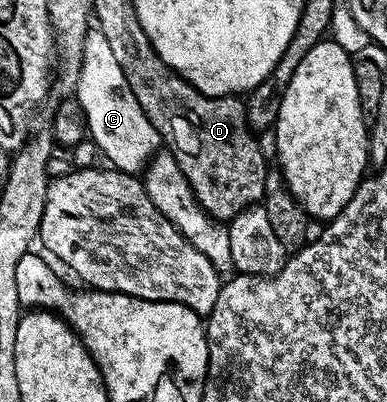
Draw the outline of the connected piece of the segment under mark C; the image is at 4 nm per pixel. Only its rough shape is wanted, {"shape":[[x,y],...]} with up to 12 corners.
{"shape":[[119,61],[76,72],[88,138],[119,171],[162,146]]}

